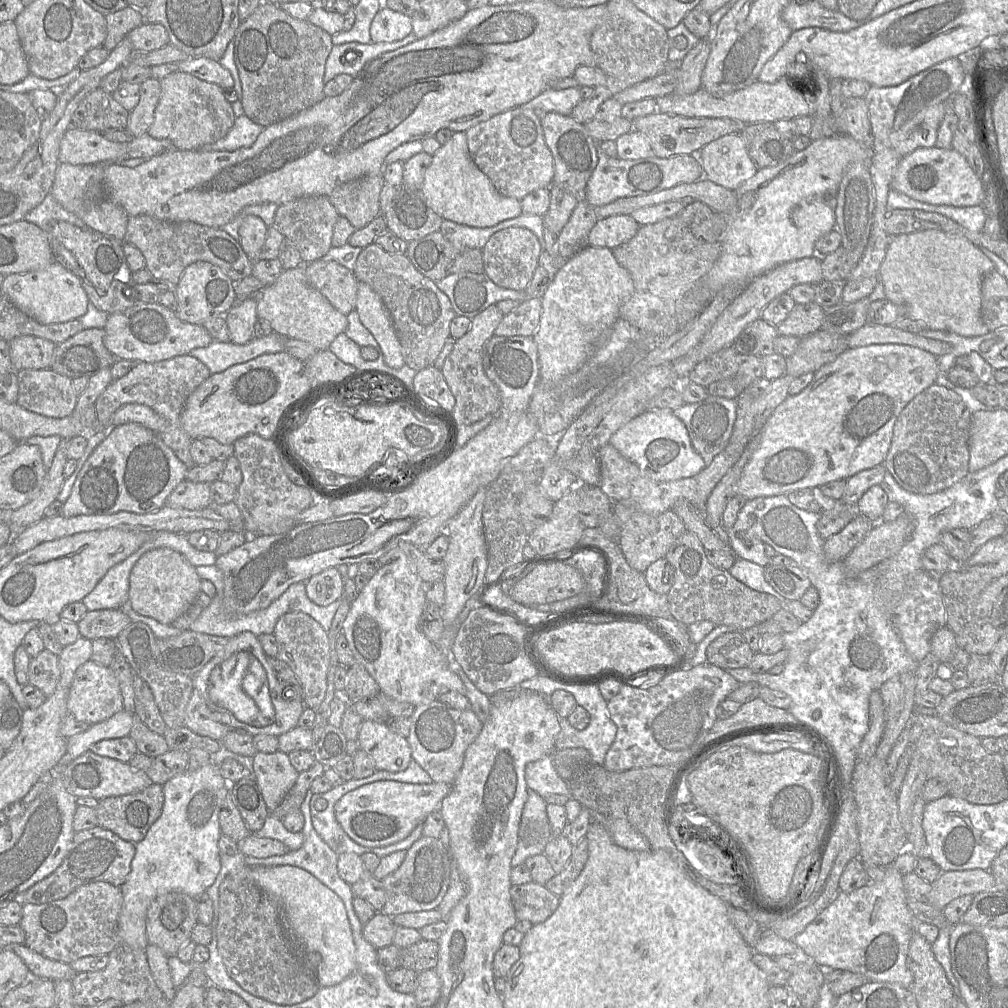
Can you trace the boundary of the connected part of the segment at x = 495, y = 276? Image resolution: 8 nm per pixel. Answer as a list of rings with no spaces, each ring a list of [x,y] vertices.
[[[508,227],[494,233],[482,250],[484,273],[497,286],[524,291],[538,265],[542,247],[536,235],[527,228]]]

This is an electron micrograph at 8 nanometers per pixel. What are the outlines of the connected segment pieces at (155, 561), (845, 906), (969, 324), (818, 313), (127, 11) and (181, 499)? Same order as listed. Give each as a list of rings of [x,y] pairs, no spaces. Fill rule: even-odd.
[[[157,548],[144,553],[129,576],[128,602],[141,616],[170,625],[199,598],[201,579],[195,567],[181,553],[171,548]]]
[[[890,865],[881,881],[869,881],[866,886],[850,893],[839,891],[835,899],[792,941],[804,958],[811,959],[823,969],[847,970],[864,975],[869,982],[892,982],[912,990],[914,977],[907,966],[907,955],[915,931],[916,921],[907,906],[903,876]]]
[[[929,229],[891,236],[878,276],[884,285],[886,299],[904,306],[910,319],[924,322],[931,330],[976,337],[990,332],[981,316],[981,284],[984,276],[995,269],[993,261],[967,238]]]
[[[815,302],[795,304],[788,317],[776,328],[778,336],[804,338],[820,330],[825,309]]]
[[[127,6],[105,17],[107,36],[102,45],[108,52],[112,51],[130,31],[145,23],[144,11]]]
[[[184,479],[170,493],[166,505],[186,510],[201,510],[211,507],[210,484]]]

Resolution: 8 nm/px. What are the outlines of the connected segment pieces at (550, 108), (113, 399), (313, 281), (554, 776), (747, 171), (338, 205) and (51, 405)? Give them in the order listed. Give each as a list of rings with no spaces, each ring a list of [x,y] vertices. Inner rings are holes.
[[[567,88],[563,90],[547,89],[541,95],[520,106],[523,109],[535,112],[555,112],[570,116],[573,108],[581,101],[578,88]]]
[[[189,354],[153,363],[138,362],[126,375],[112,381],[97,398],[94,403],[97,422],[108,432],[110,419],[121,406],[135,403],[150,407],[167,421],[167,428],[159,434],[160,438],[190,469],[195,465],[190,454],[193,439],[181,427],[180,415],[188,397],[210,375],[208,367]]]
[[[319,259],[305,265],[305,274],[308,282],[317,289],[337,311],[347,316],[355,309],[358,280],[353,271],[336,261]]]
[[[551,754],[528,763],[525,768],[525,780],[529,790],[535,791],[544,799],[550,794],[570,796],[566,782],[555,769]]]
[[[739,134],[725,135],[707,144],[697,157],[701,162],[703,177],[732,191],[758,171]]]
[[[382,174],[366,175],[338,185],[328,196],[339,216],[345,217],[357,230],[367,226],[381,214],[380,193],[385,184]]]
[[[23,369],[17,372],[18,398],[21,407],[52,418],[69,416],[78,396],[72,379],[52,369]]]

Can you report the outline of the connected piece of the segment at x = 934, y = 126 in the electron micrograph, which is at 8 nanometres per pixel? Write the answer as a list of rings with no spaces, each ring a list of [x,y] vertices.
[[[950,101],[918,112],[899,129],[890,134],[893,149],[901,157],[904,157],[915,149],[934,147],[938,127],[949,107]]]

